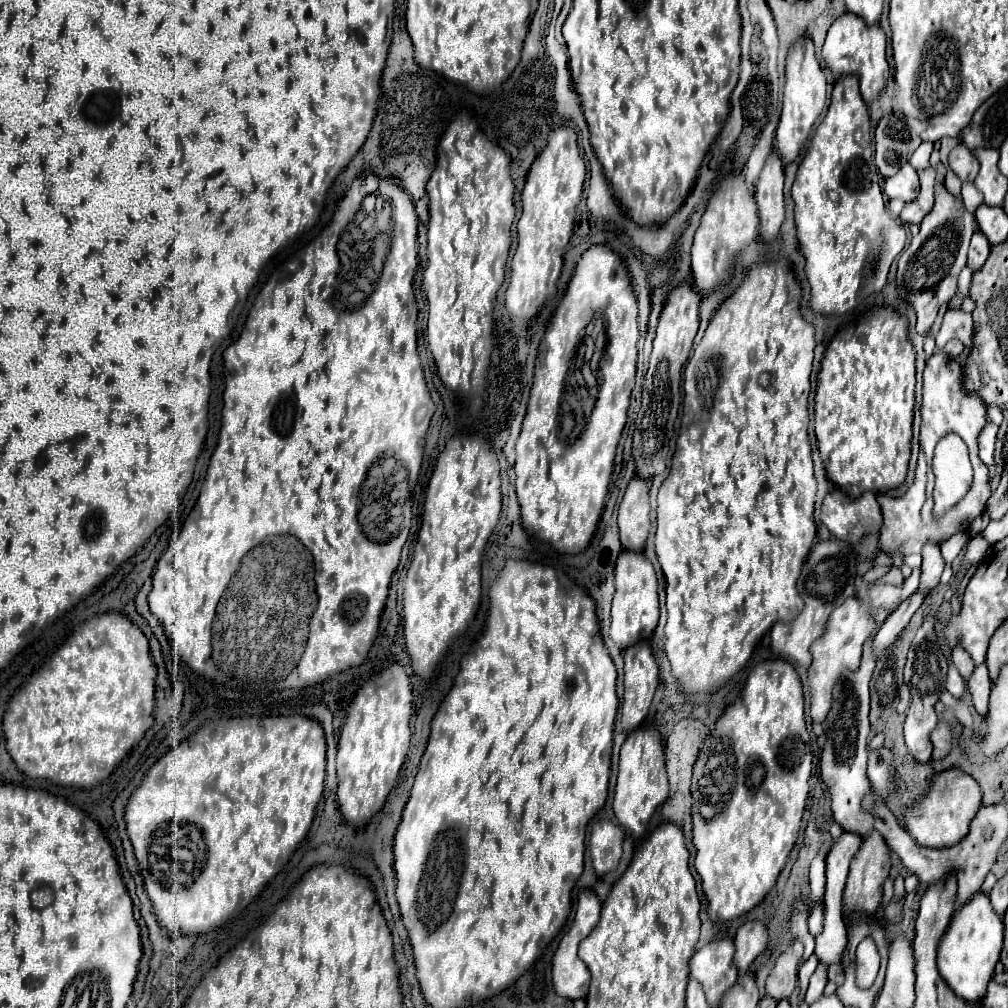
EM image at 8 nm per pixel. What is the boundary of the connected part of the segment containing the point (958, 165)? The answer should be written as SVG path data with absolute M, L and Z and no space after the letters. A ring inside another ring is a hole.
M958 144L952 152L950 152L950 166L952 170L960 176L960 180L974 180L978 170L980 170L980 162L976 162L976 156L972 150L968 150L968 146Z

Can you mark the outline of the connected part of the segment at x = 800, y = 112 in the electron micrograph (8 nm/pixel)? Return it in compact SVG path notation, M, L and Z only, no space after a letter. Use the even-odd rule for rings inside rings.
M800 38L788 54L786 60L786 86L784 86L784 108L780 116L780 124L776 130L776 148L780 150L780 158L784 158L784 164L790 164L798 158L802 144L812 134L812 126L822 114L822 108L826 104L826 76L816 60L814 44L810 38Z

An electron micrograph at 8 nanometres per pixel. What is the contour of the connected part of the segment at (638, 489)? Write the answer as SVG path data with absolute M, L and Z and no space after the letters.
M634 478L630 480L622 504L618 508L620 540L626 550L642 552L650 532L650 500L648 482Z

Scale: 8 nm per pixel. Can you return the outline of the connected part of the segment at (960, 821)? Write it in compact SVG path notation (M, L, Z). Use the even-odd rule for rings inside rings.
M964 770L936 772L930 784L924 788L922 796L908 806L904 814L906 830L912 834L918 846L948 848L958 844L968 834L970 822L980 810L980 806L982 806L982 792L978 782L970 774L966 774Z

